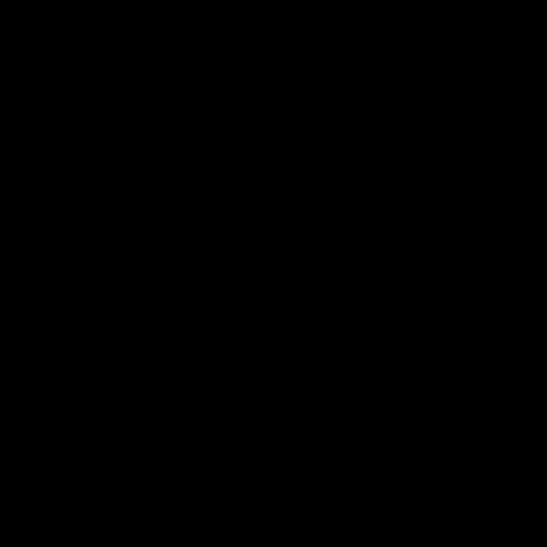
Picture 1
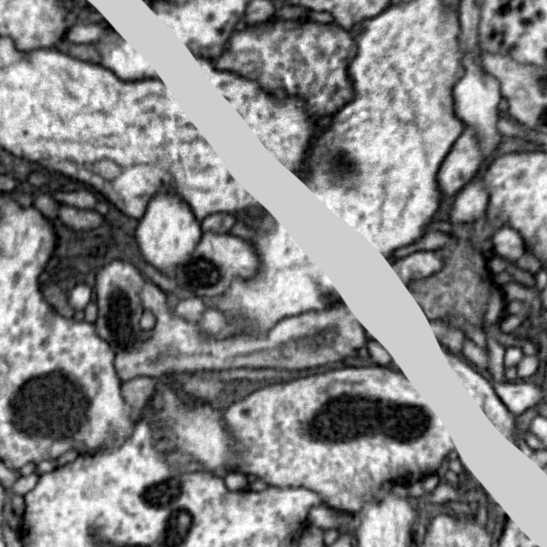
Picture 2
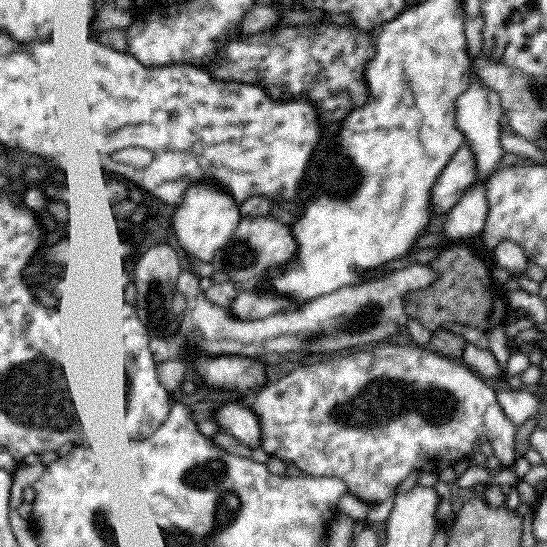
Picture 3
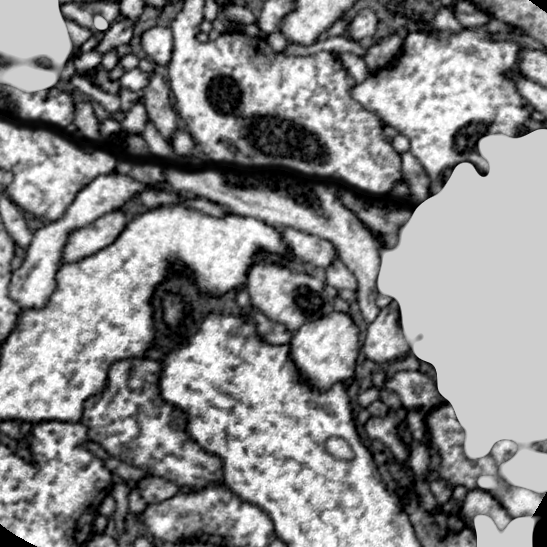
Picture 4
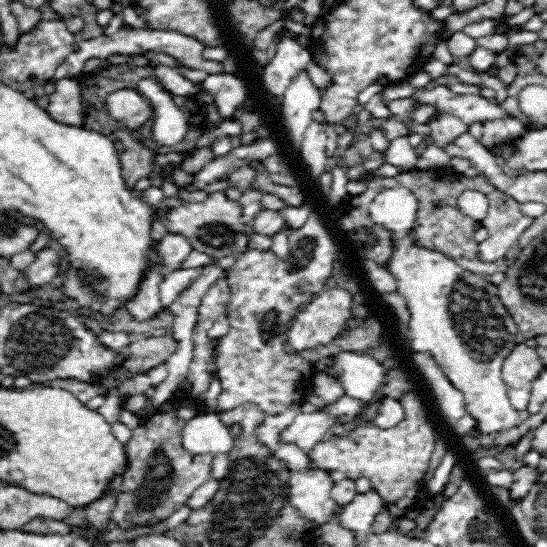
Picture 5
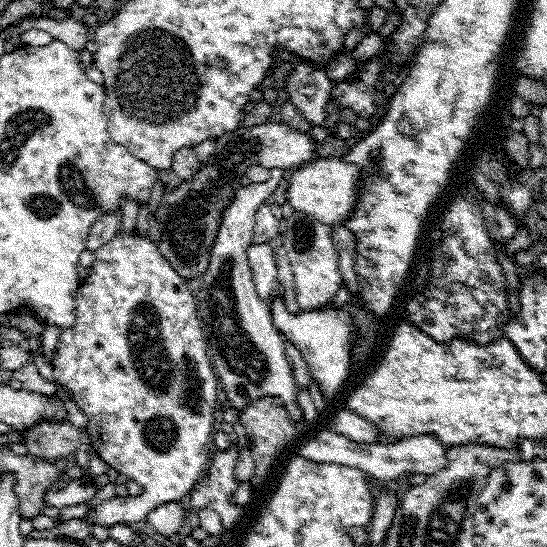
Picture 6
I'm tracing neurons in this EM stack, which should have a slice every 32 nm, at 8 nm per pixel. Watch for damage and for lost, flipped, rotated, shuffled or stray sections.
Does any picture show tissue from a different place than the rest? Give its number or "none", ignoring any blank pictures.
5

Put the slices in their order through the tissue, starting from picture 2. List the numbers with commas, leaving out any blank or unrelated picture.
2, 3, 4, 6

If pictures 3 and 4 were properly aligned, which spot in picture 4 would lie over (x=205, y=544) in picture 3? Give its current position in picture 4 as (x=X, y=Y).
(x=509, y=117)

